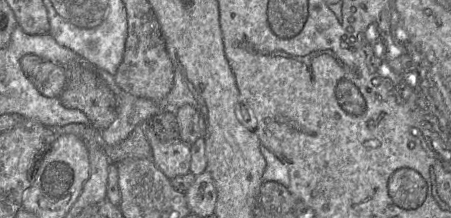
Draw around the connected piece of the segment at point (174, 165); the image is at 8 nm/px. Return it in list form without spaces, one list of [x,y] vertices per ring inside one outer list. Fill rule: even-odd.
[[[149,123],[141,124],[151,146],[152,160],[159,170],[170,180],[190,172],[190,146],[182,141],[164,143],[154,134]]]

